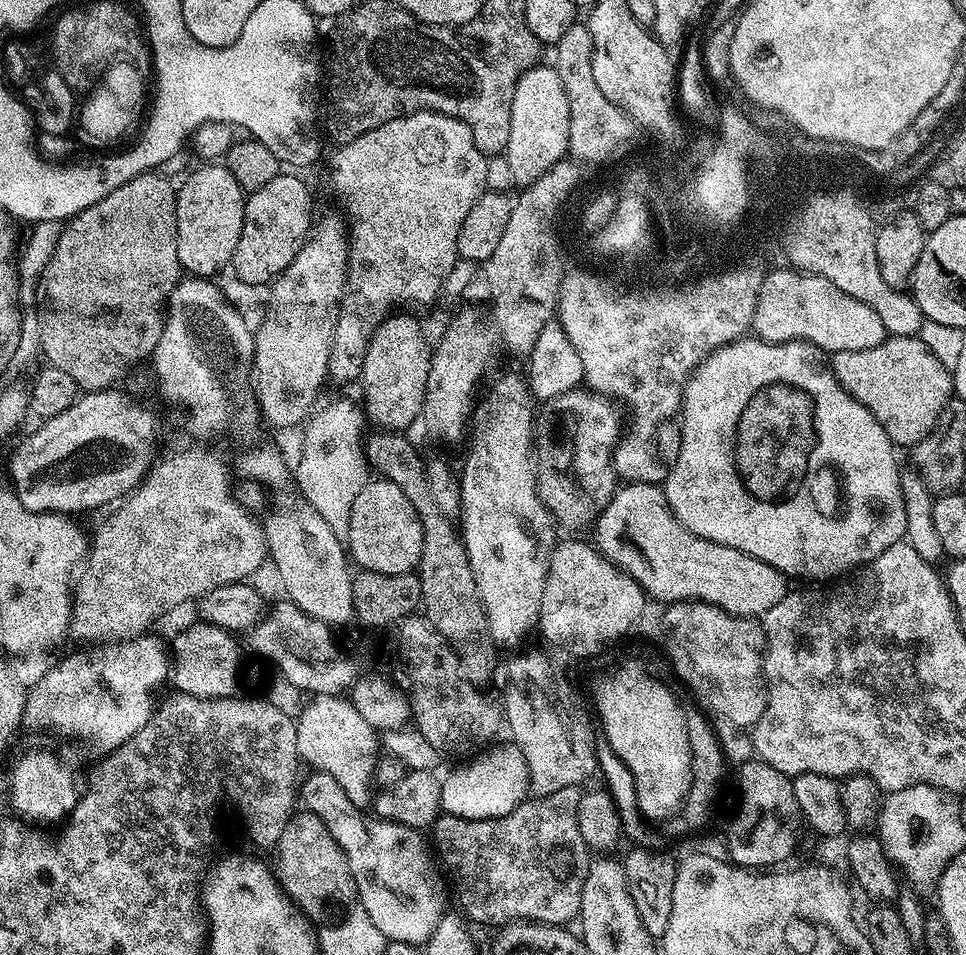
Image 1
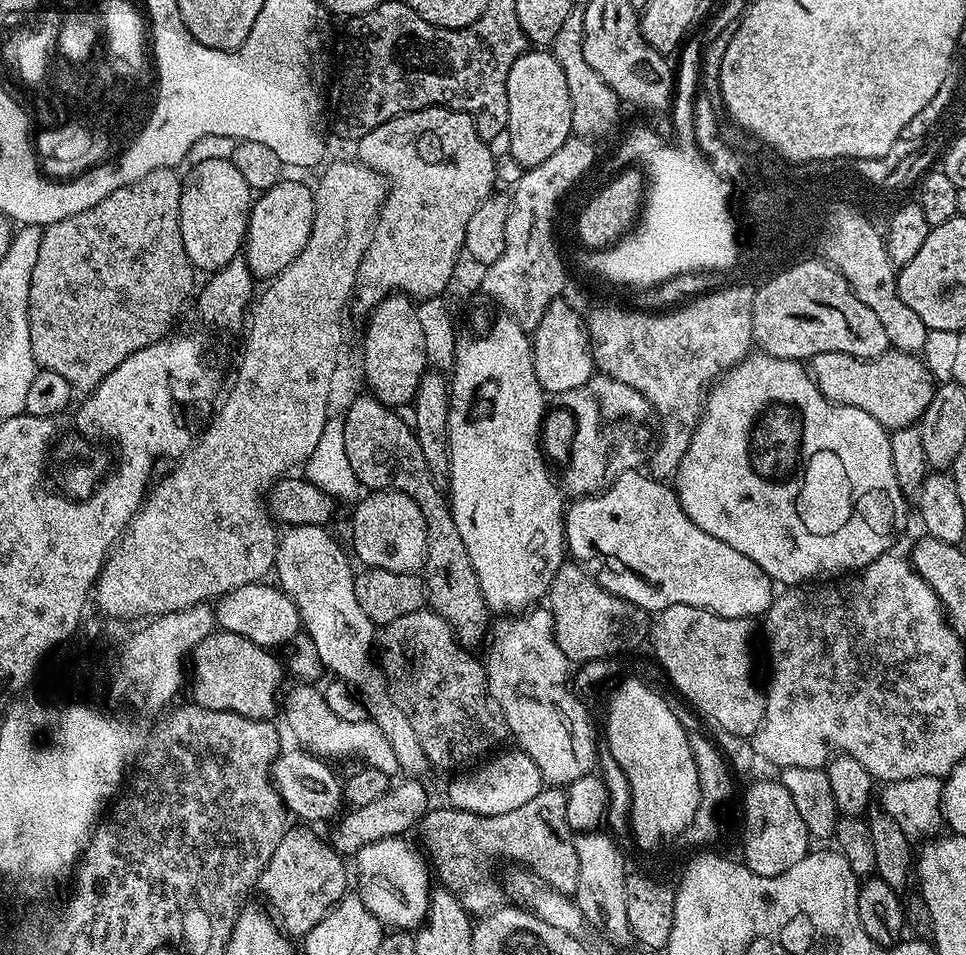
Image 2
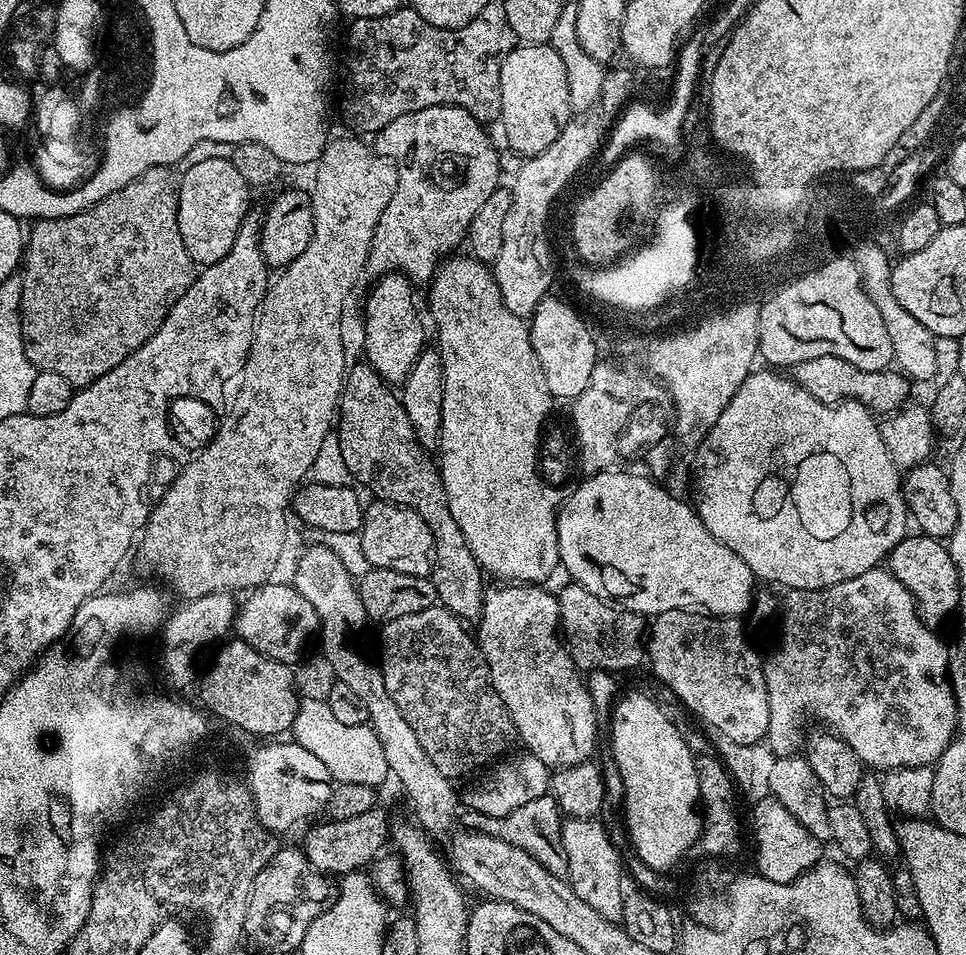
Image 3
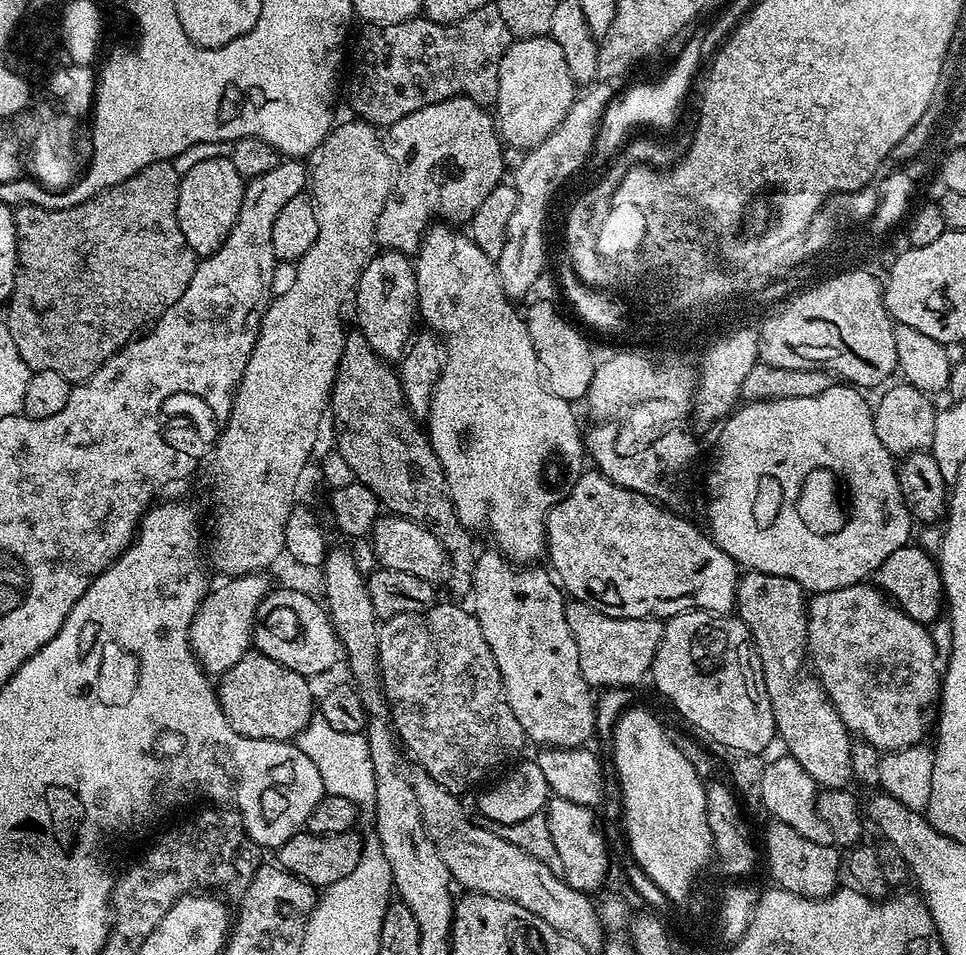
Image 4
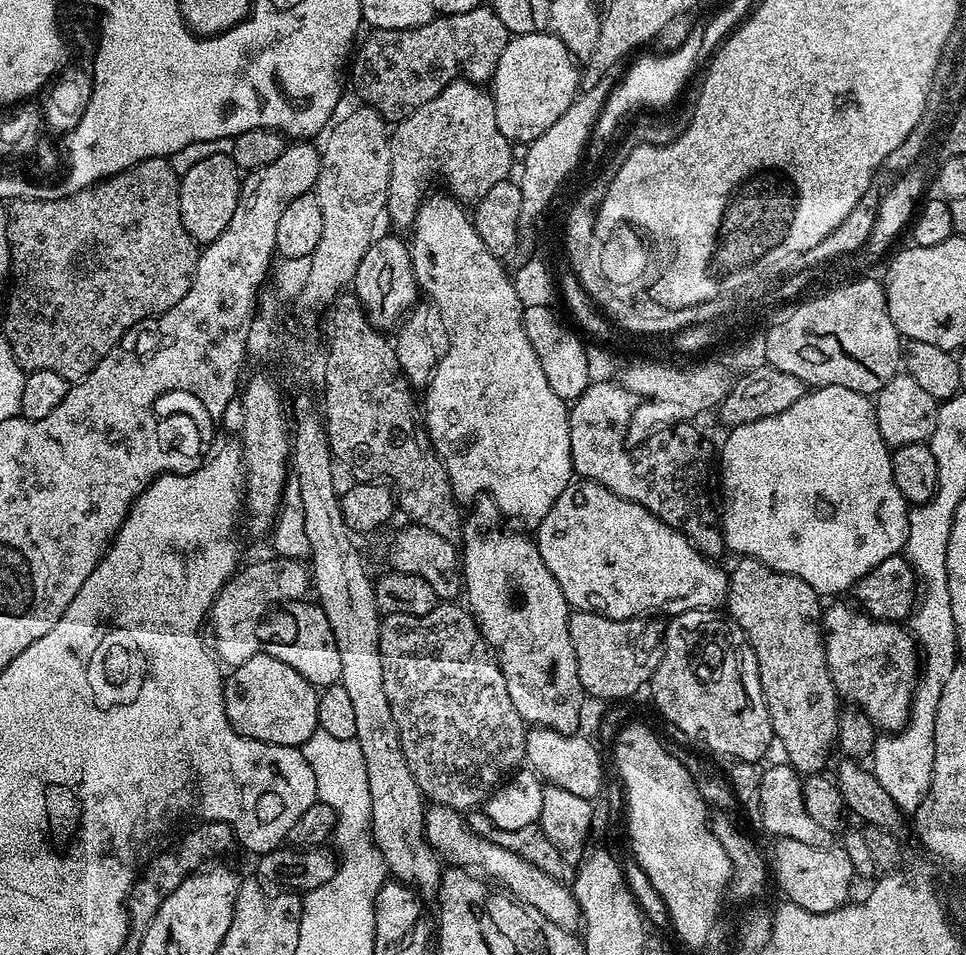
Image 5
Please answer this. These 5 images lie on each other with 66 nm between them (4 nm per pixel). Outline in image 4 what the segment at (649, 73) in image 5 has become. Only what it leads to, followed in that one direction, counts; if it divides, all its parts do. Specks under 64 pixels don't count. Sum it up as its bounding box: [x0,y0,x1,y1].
[596,28,705,164]

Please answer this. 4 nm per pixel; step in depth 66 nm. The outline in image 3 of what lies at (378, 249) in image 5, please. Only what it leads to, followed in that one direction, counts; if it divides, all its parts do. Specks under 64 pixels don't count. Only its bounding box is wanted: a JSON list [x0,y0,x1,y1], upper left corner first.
[364,272,426,385]

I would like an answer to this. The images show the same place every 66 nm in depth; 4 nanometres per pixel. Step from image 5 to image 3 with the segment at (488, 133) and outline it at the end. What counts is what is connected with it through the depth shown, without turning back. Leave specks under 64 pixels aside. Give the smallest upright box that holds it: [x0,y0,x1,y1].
[366,104,502,282]

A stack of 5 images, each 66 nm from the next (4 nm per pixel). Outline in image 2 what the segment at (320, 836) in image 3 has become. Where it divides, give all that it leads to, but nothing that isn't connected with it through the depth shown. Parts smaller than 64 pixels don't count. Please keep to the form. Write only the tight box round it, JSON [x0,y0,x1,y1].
[334,778,429,857]

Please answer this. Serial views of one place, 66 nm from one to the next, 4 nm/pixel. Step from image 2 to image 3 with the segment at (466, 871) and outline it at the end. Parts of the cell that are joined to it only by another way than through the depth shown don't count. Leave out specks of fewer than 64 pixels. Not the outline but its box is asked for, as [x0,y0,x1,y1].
[463,794,568,876]

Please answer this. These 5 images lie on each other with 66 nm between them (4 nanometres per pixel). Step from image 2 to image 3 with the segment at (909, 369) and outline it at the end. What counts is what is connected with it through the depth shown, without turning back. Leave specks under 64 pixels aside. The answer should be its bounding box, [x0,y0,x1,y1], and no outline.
[790,356,910,414]

